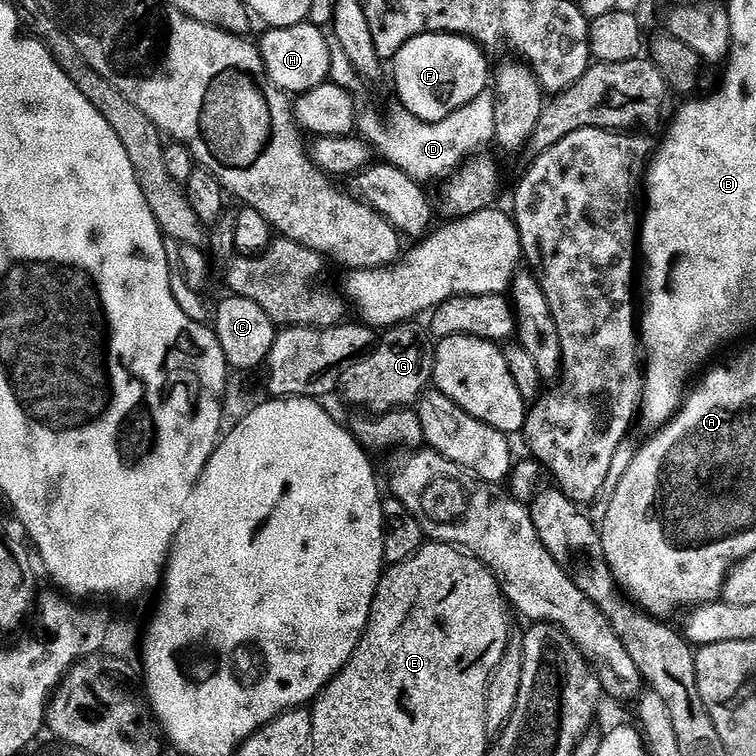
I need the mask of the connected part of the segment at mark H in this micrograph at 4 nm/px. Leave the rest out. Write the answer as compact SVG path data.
M305 22L294 27L267 29L258 51L261 60L276 87L292 96L304 95L327 83L333 70L329 37L319 26Z

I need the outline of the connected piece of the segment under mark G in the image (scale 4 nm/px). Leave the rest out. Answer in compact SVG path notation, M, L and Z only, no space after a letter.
M420 322L399 324L387 329L363 360L359 360L342 381L342 393L356 410L368 414L412 408L429 391L436 361L436 344L429 329Z

